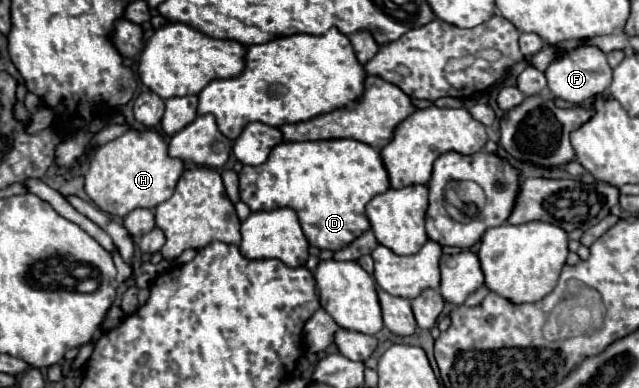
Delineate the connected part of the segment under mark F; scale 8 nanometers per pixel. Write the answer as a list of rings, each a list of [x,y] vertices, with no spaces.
[[[582,46],[580,50],[570,50],[568,54],[564,54],[560,60],[552,62],[546,70],[546,80],[548,80],[548,88],[550,92],[566,102],[576,102],[582,104],[588,98],[592,98],[594,94],[600,94],[604,90],[608,90],[610,82],[612,82],[612,68],[606,62],[606,54],[600,52],[594,46]]]

